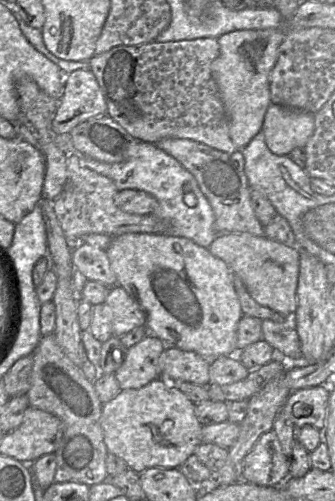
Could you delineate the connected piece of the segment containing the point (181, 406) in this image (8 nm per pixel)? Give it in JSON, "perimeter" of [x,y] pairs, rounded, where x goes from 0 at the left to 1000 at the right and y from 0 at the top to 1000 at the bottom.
{"perimeter":[[[478,752],[415,776],[370,776],[304,808],[299,848],[325,904],[364,914],[388,936],[421,944],[448,932],[531,934],[603,882],[603,852],[573,802],[519,764]]]}

